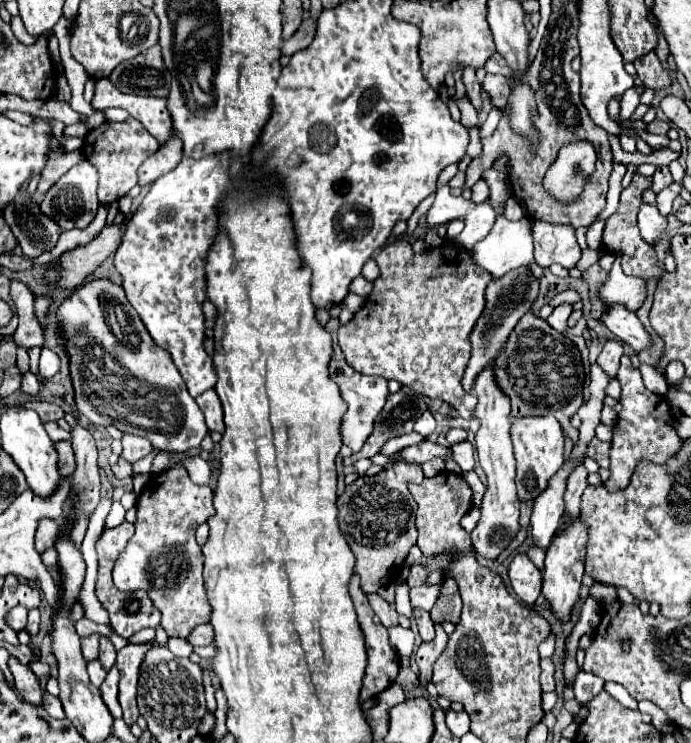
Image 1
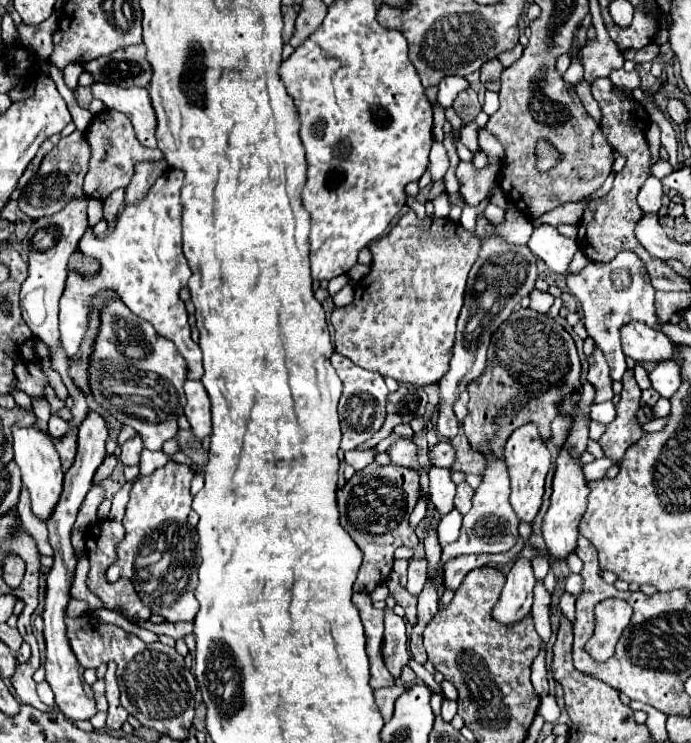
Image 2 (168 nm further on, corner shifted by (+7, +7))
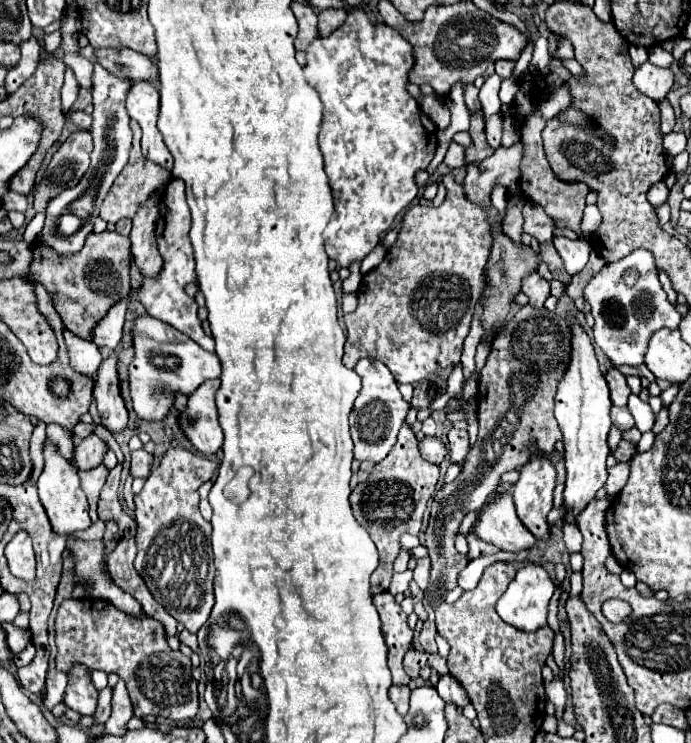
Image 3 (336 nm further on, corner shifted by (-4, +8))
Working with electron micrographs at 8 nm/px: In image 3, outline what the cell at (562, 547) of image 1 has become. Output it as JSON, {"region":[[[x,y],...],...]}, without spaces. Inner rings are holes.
{"region":[[[567,314],[569,328],[571,328],[571,360],[567,366],[567,372],[557,384],[557,396],[555,396],[555,418],[559,422],[559,428],[563,432],[563,444],[565,444],[565,466],[567,466],[567,482],[565,482],[565,506],[569,510],[567,522],[575,522],[579,512],[595,498],[595,492],[605,484],[607,480],[607,468],[605,460],[609,456],[607,446],[607,434],[611,430],[611,400],[609,400],[609,388],[605,382],[605,376],[599,368],[599,362],[595,358],[595,348],[591,344],[591,338],[587,336],[585,328],[577,322],[573,314]]]}

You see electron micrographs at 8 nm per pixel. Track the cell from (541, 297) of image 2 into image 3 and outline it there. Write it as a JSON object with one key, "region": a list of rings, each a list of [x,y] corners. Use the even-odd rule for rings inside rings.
{"region":[[[531,272],[527,278],[523,278],[521,292],[529,296],[529,304],[531,306],[541,308],[543,302],[545,302],[545,298],[549,296],[549,284],[537,272]]]}

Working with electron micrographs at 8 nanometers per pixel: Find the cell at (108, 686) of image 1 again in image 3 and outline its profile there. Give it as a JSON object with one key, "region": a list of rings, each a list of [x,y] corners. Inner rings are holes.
{"region":[[[107,686],[105,690],[99,692],[99,704],[93,714],[93,720],[95,720],[93,726],[101,726],[109,716],[111,716],[111,688]]]}

